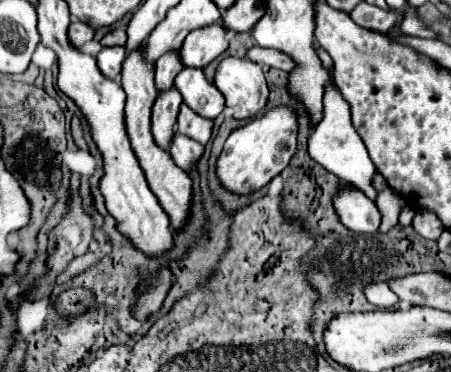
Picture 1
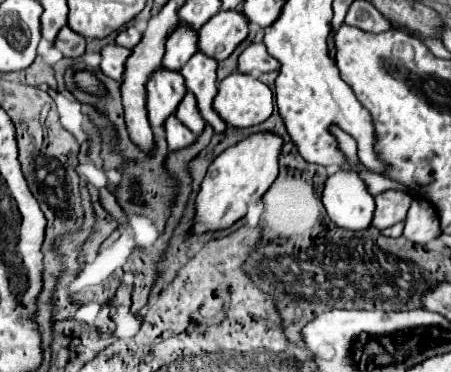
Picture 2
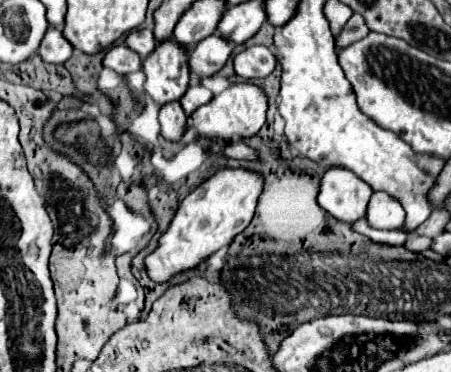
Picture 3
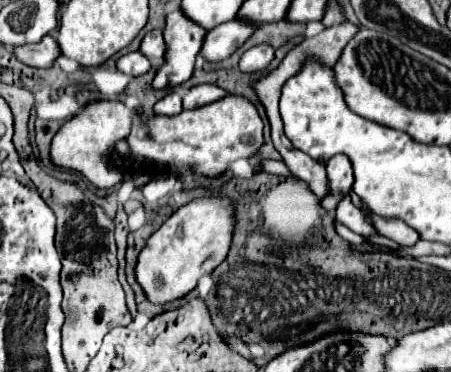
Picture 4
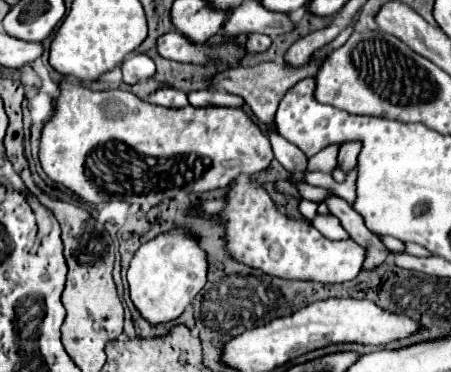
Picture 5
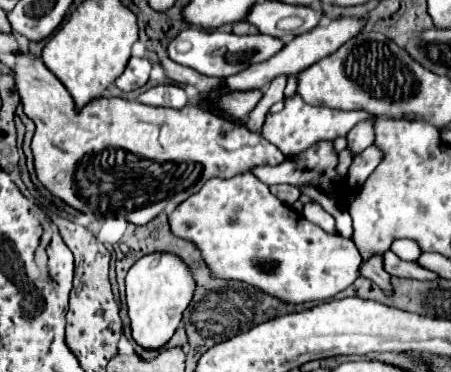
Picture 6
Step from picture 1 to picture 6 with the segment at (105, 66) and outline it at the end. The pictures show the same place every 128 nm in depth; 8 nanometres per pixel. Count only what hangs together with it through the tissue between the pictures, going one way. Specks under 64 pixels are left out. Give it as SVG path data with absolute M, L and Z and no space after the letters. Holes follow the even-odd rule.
M132 56L124 74L114 82L122 92L132 92L132 90L138 90L142 88L148 78L150 78L150 70L152 70L152 64L146 60L146 58L138 58L138 56Z

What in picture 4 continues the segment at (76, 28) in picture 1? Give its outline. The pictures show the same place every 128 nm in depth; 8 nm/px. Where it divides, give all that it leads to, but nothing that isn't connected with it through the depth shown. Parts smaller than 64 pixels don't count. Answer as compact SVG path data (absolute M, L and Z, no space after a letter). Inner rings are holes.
M44 36L38 44L28 44L28 46L24 44L24 46L12 48L12 54L16 56L16 60L32 68L48 68L56 60L60 50L52 36Z

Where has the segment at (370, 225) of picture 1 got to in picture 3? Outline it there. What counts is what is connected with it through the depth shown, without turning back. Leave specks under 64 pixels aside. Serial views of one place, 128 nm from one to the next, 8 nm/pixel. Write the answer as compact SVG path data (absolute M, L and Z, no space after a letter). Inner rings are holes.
M332 166L326 170L320 182L318 204L334 218L352 224L366 216L366 206L372 196L372 188L362 182L348 168Z

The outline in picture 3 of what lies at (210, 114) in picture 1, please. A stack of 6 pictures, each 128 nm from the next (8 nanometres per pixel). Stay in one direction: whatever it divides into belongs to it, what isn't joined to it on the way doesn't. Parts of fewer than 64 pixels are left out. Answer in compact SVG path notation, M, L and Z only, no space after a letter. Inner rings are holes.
M220 34L206 36L190 52L190 70L196 70L202 78L212 76L226 64L232 50L234 50L234 44L228 40L222 40ZM230 142L224 146L224 154L234 160L258 160L258 152L250 146L244 146L244 142Z

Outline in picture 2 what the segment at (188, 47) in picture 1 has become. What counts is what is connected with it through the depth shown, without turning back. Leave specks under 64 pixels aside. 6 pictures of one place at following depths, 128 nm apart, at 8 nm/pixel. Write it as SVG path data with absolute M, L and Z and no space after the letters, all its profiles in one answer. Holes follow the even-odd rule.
M220 10L200 28L198 50L214 60L226 60L246 40L248 24L240 10Z

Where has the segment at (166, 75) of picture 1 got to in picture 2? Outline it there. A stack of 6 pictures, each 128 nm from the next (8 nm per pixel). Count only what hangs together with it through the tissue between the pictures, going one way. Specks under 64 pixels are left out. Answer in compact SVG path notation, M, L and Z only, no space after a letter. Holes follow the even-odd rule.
M176 28L168 42L166 42L166 54L162 60L162 66L168 70L180 70L192 54L198 52L198 30L194 28Z

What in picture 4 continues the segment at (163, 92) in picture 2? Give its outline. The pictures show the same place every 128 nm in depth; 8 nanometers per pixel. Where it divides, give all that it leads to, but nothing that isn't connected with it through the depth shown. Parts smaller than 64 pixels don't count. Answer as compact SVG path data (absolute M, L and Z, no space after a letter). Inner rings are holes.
M180 8L166 16L164 40L166 40L166 60L158 70L152 86L154 88L174 88L186 82L194 70L194 58L204 44L206 30L200 24L188 20Z

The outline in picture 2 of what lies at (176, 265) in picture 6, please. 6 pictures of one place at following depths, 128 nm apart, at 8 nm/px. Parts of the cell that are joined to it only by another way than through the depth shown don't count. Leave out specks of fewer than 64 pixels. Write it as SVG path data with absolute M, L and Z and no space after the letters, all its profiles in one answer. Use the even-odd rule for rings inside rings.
M262 132L244 138L236 146L224 150L208 168L200 192L194 200L194 220L192 234L200 236L206 232L220 232L234 226L238 220L246 216L250 204L260 200L270 184L278 176L278 156L280 156L282 140L272 132Z

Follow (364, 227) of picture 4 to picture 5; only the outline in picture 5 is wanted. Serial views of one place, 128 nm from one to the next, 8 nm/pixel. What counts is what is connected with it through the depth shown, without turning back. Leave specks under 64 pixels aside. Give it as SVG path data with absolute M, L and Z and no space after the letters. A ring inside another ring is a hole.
M329 145L318 154L308 159L307 169L309 171L324 170L332 172L337 165L337 156L339 152L339 145Z

